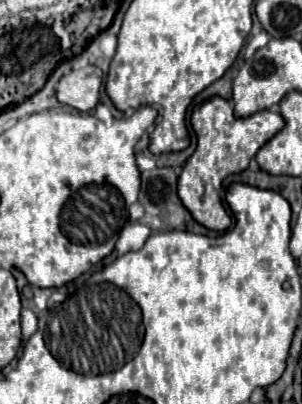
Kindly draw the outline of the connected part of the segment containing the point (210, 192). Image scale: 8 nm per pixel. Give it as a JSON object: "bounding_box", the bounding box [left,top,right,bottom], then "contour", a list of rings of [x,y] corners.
{"bounding_box":[178,97,286,231],"contour":[[[212,97],[196,107],[192,111],[190,123],[198,135],[198,147],[182,169],[182,175],[178,179],[178,197],[200,225],[212,231],[226,231],[232,225],[232,219],[224,211],[220,199],[220,185],[224,177],[248,169],[248,163],[258,153],[258,149],[266,145],[286,123],[280,113],[270,109],[244,119],[236,117],[232,103],[222,97]]]}

